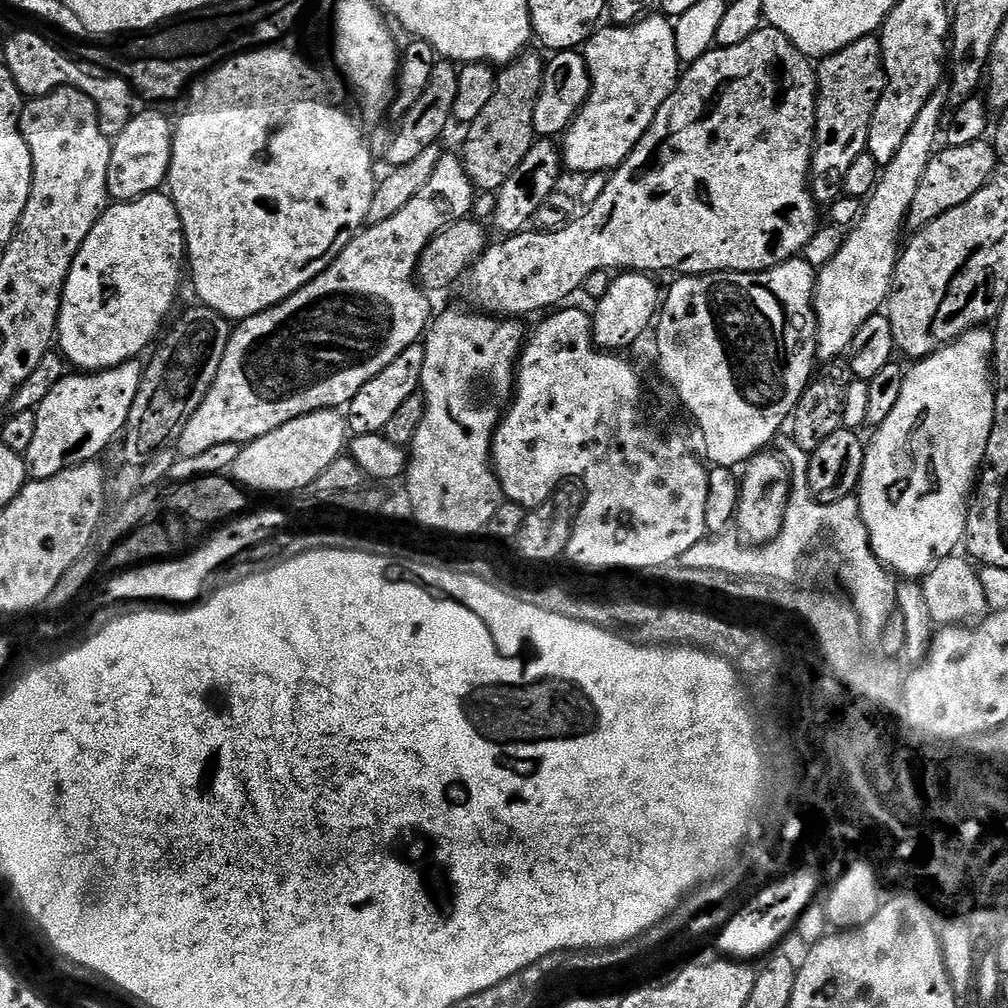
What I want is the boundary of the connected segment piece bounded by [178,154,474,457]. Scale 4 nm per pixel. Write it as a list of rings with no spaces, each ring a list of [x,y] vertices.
[[[444,154],[434,167],[434,172],[426,186],[418,191],[418,194],[415,194],[414,198],[410,199],[410,202],[406,203],[406,206],[403,206],[398,214],[394,214],[392,218],[387,218],[384,222],[378,222],[377,225],[367,225],[363,230],[357,232],[356,237],[344,247],[342,254],[338,254],[338,258],[334,258],[334,262],[330,262],[330,266],[326,270],[322,270],[322,274],[318,274],[318,278],[314,278],[306,286],[302,286],[302,290],[298,290],[290,298],[286,298],[281,304],[275,304],[274,307],[262,314],[254,314],[250,318],[239,321],[231,329],[229,345],[226,346],[226,352],[218,367],[218,374],[214,378],[213,385],[210,386],[205,400],[198,406],[197,412],[186,422],[185,428],[181,432],[178,441],[179,455],[186,457],[206,454],[206,450],[214,450],[214,446],[226,446],[227,444],[243,446],[278,430],[278,426],[286,426],[286,422],[290,422],[294,418],[302,418],[306,414],[315,412],[340,410],[347,406],[354,398],[354,394],[358,394],[358,390],[362,390],[362,386],[366,386],[366,382],[370,382],[370,378],[374,378],[374,374],[386,370],[386,366],[390,366],[390,362],[394,362],[394,358],[398,358],[398,354],[402,354],[402,350],[417,343],[425,335],[430,321],[433,319],[434,311],[432,312],[431,302],[427,300],[429,297],[422,291],[417,280],[416,268],[420,265],[420,256],[427,250],[430,241],[446,226],[459,220],[467,220],[473,215],[472,195],[474,195],[472,179],[466,174],[463,159],[459,155]]]

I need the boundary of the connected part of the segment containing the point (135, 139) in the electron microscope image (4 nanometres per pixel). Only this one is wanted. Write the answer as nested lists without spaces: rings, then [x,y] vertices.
[[[137,111],[130,126],[112,140],[112,157],[108,171],[108,194],[113,201],[136,200],[157,191],[167,181],[172,157],[173,121],[160,112]]]

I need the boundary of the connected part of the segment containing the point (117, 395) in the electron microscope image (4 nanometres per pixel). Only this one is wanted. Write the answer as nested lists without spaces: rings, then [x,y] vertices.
[[[129,362],[104,372],[64,375],[34,410],[38,426],[34,443],[26,454],[29,477],[33,480],[54,478],[54,474],[62,474],[62,470],[100,458],[108,443],[125,431],[130,408],[138,394],[141,373],[139,363]]]

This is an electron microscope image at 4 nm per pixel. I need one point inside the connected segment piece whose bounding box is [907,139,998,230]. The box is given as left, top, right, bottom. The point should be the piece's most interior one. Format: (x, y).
(953, 175)

